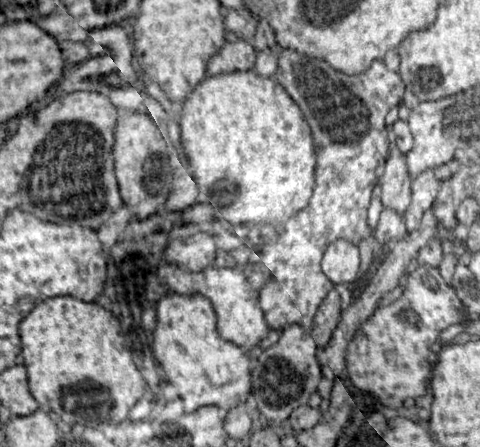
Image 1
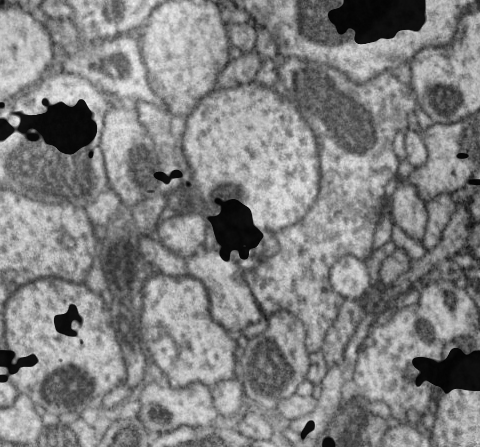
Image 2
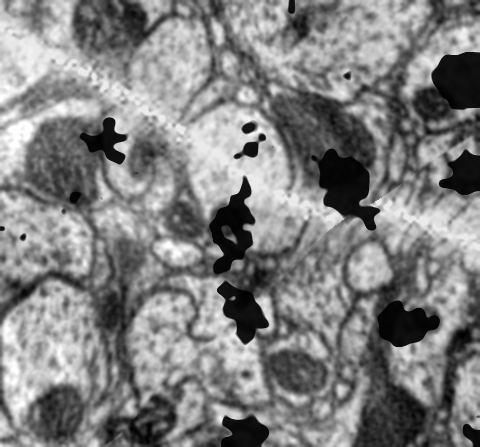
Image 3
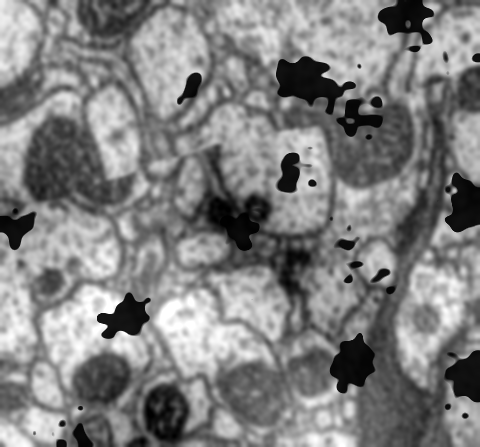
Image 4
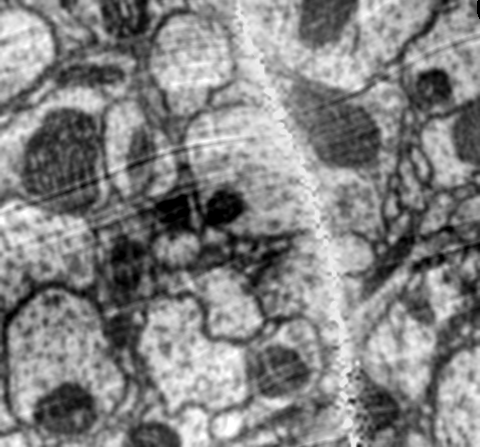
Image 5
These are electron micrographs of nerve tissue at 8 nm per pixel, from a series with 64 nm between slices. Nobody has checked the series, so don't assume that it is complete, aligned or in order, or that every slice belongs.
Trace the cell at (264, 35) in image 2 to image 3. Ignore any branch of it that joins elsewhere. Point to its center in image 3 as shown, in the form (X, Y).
(249, 75)

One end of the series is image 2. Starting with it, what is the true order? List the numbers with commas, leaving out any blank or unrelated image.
2, 1, 5, 3, 4

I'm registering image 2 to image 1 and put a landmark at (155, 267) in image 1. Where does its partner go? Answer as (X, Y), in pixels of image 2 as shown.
(147, 249)

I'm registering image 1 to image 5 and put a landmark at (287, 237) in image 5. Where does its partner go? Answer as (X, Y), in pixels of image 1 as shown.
(278, 227)

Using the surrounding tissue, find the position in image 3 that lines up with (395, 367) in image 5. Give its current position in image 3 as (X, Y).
(412, 377)

